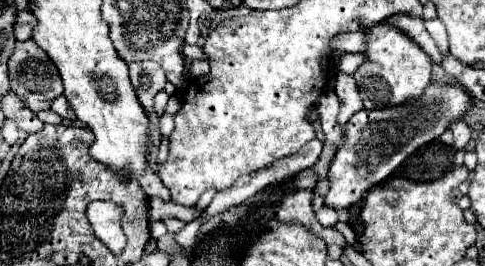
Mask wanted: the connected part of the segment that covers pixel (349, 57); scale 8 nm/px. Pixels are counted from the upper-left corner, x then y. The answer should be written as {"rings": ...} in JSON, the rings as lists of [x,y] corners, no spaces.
{"rings":[[[342,54],[340,56],[340,64],[338,70],[346,72],[346,74],[354,74],[358,66],[362,66],[362,62],[366,62],[364,54]]]}

